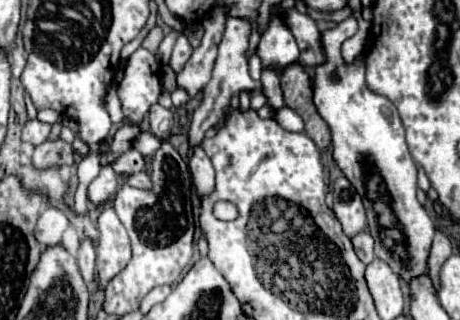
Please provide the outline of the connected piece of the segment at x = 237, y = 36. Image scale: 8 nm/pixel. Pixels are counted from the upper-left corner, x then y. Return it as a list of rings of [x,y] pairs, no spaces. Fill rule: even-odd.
[[[227,17],[225,23],[225,31],[223,31],[223,39],[218,45],[217,61],[213,68],[213,77],[209,81],[209,85],[203,89],[203,99],[199,103],[199,107],[193,113],[191,119],[191,129],[189,129],[189,145],[199,145],[205,137],[205,131],[213,125],[217,125],[219,121],[223,121],[223,117],[227,115],[229,109],[229,99],[233,93],[241,91],[241,89],[255,89],[257,83],[249,77],[249,63],[245,59],[245,51],[247,51],[247,39],[251,33],[251,25],[247,25],[247,21],[243,19],[235,19],[235,17]]]

